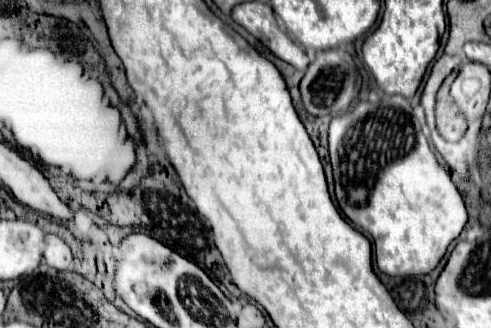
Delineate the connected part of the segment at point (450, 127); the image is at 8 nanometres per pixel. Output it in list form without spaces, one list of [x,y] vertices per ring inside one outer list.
[[[445,80],[437,92],[437,120],[441,136],[449,142],[457,142],[465,134],[465,120],[459,118],[459,108],[449,94],[451,82],[453,80]]]

